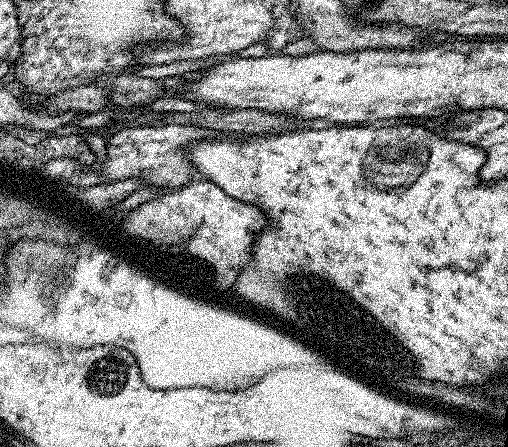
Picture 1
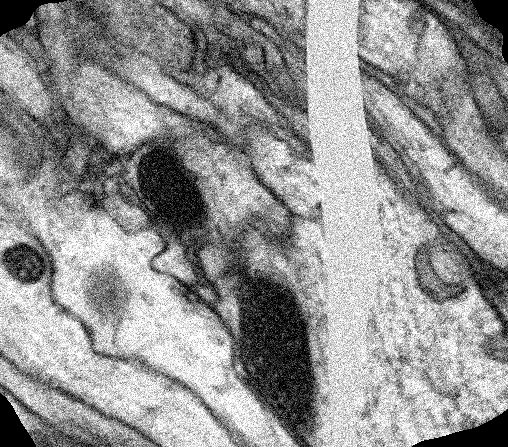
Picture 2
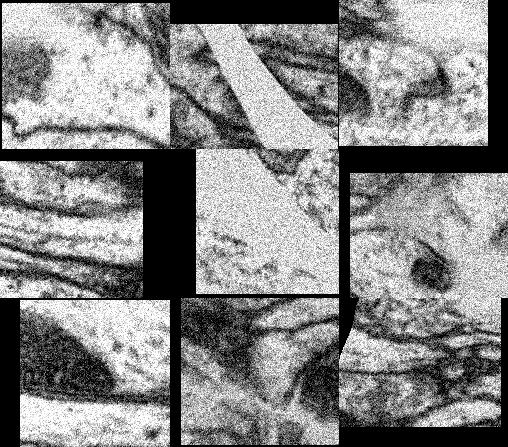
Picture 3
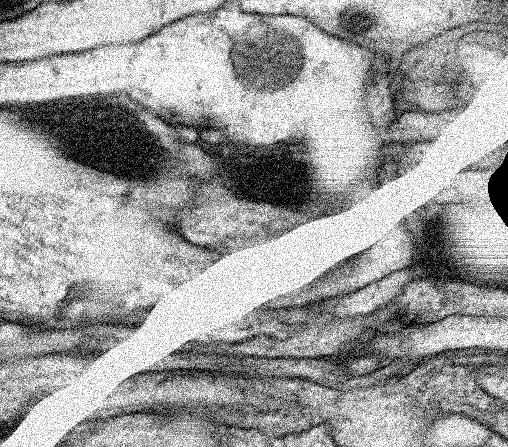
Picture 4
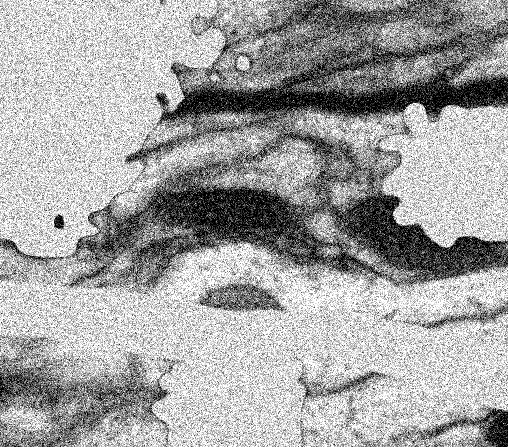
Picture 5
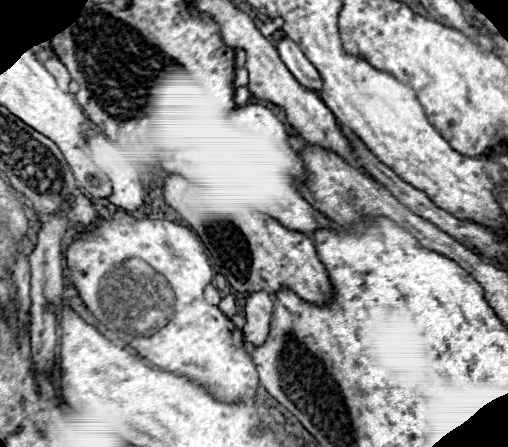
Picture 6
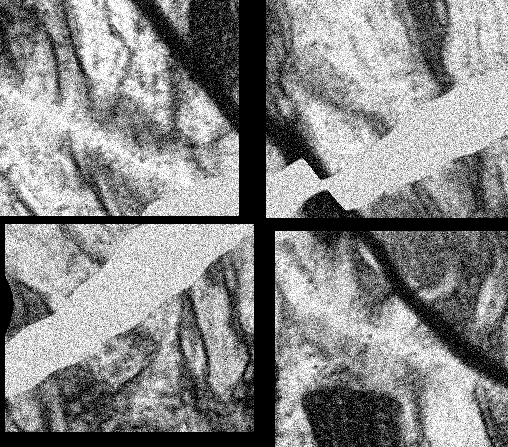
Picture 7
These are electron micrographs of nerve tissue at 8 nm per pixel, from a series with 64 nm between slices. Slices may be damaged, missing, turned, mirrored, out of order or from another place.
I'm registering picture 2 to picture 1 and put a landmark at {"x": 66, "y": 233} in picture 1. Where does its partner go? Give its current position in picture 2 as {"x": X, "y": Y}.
{"x": 42, "y": 131}

